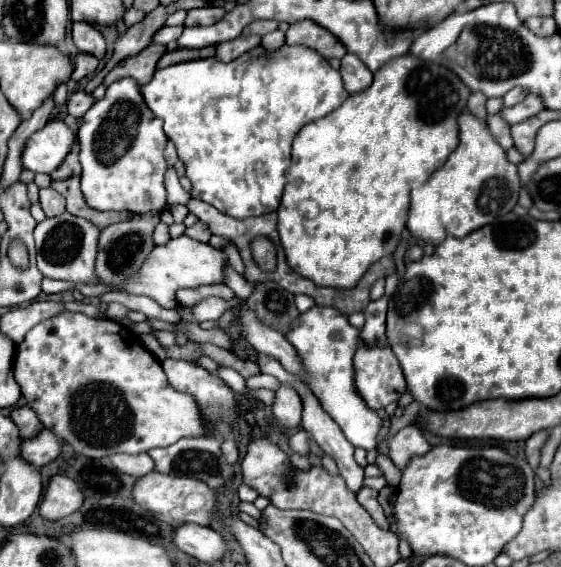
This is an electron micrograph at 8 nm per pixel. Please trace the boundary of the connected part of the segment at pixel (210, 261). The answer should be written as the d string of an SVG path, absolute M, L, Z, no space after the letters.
M188 235L170 239L166 245L156 245L150 257L144 261L140 275L136 279L128 279L124 283L124 291L132 295L146 295L154 299L164 309L176 309L174 293L178 289L196 289L200 285L216 285L224 283L226 275L226 255L224 251L216 251L208 243L200 243L190 239Z

